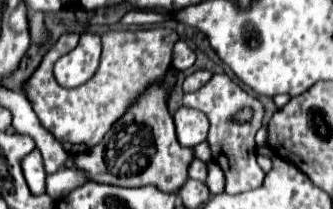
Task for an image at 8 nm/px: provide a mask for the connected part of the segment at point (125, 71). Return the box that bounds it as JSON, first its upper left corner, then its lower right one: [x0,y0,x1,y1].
[26,29,178,153]

